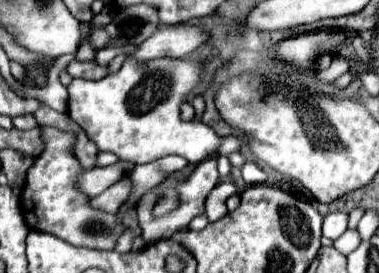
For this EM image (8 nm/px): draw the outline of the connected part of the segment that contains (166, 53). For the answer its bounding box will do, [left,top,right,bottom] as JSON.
[131,25,207,63]

